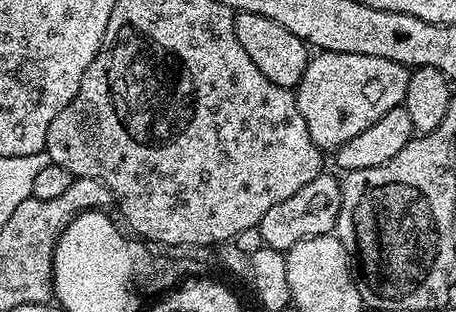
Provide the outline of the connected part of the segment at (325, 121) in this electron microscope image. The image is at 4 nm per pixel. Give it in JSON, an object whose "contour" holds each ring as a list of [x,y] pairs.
{"contour":[[[317,51],[295,89],[297,108],[307,123],[313,144],[322,152],[333,153],[351,137],[359,137],[363,129],[371,129],[379,117],[404,104],[410,74],[410,68],[387,61],[387,57]]]}

